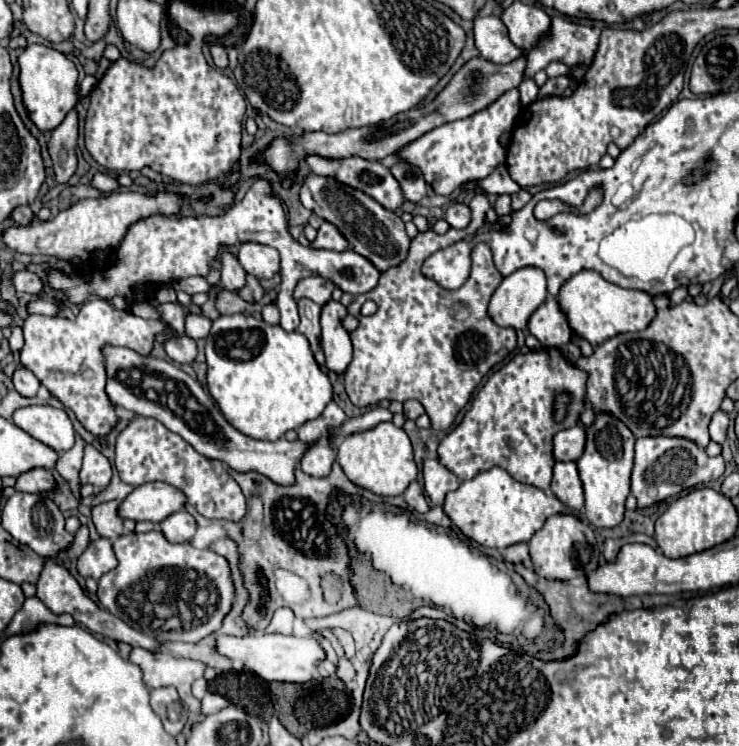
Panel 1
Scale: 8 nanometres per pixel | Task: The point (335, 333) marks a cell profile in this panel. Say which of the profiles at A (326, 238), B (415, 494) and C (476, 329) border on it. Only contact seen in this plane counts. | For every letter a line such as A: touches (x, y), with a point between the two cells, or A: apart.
A: apart
B: apart
C: touches (351, 352)

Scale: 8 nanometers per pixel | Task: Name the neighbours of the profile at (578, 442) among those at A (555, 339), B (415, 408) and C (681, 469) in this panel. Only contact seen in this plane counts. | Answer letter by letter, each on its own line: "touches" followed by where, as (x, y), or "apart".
A: apart
B: apart
C: apart

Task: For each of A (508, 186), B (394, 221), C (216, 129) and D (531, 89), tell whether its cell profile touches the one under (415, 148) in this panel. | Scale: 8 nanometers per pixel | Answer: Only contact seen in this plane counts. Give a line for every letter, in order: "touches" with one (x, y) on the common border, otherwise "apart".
A: touches (483, 178)
B: apart
C: apart
D: touches (519, 97)

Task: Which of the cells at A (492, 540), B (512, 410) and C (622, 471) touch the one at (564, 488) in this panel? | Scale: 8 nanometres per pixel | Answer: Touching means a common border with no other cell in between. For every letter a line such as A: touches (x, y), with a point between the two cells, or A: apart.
A: touches (560, 501)
B: touches (551, 476)
C: touches (582, 485)

